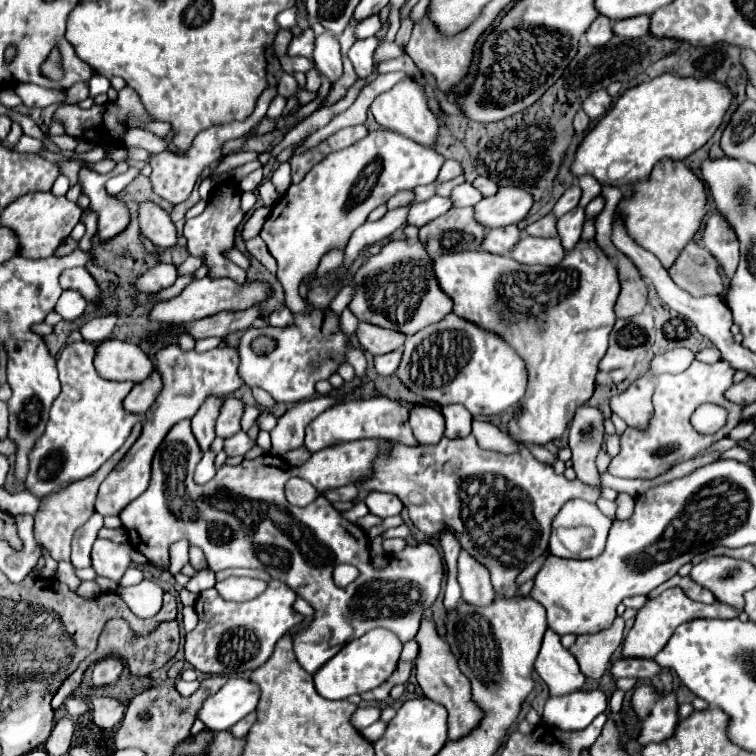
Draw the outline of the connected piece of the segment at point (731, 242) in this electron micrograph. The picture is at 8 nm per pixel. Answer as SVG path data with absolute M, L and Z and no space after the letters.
M712 214L708 218L702 240L706 248L716 256L716 260L722 264L726 276L730 278L738 266L740 242L736 240L736 234L732 232L732 226L724 220L724 216Z

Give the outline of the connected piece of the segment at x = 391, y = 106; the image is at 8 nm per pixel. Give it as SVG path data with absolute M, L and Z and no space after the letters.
M404 80L404 82L398 82L392 90L380 94L372 106L370 106L370 112L374 114L376 122L382 126L382 128L388 128L388 130L394 130L426 148L436 148L438 146L438 134L440 134L440 122L438 118L428 110L426 106L426 100L424 100L424 94L422 94L422 88L418 82L414 80Z

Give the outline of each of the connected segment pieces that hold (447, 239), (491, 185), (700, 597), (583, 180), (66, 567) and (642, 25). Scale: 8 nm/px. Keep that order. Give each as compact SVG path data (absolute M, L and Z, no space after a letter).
M452 208L444 216L432 220L420 228L420 240L426 242L426 250L432 256L448 252L480 250L486 228L476 224L474 208Z
M478 176L474 182L472 182L484 196L492 196L492 194L496 194L498 192L498 184L490 178L490 176Z
M676 574L676 576L672 576L670 580L666 580L664 584L660 584L658 588L654 588L650 594L648 594L648 598L656 598L656 596L660 596L664 590L668 590L668 588L682 588L692 600L698 600L698 602L704 602L704 604L712 604L712 602L716 602L716 596L712 594L712 592L708 592L706 588L702 588L700 584L696 584L690 576L680 576L680 574Z
M580 176L578 178L578 186L582 188L582 200L580 200L580 206L584 208L594 196L600 194L600 182L598 180L592 180L592 176Z
M58 562L56 580L64 582L72 592L76 592L76 588L80 586L80 578L76 576L76 570L74 570L74 566L70 562Z
M646 14L614 22L614 32L618 36L626 36L626 38L640 38L640 36L648 34L648 30L650 30L650 16L646 16Z

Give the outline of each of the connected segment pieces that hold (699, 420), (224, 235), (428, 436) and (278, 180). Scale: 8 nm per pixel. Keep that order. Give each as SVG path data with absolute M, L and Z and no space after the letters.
M702 404L692 414L690 422L699 433L714 434L726 424L727 418L726 408L720 408L716 404Z
M224 182L224 184L216 186L214 192L210 194L206 210L200 216L196 216L196 218L186 220L184 238L188 240L188 252L192 256L202 256L204 258L204 264L208 264L212 268L210 270L212 278L228 276L228 278L232 278L232 280L236 280L240 284L246 280L246 270L236 266L234 262L230 262L230 260L226 260L222 256L224 250L232 248L234 232L236 232L238 224L242 222L242 218L244 218L244 212L240 210L240 190L232 182Z
M430 404L410 408L410 426L420 444L436 444L444 434L444 416Z
M284 162L276 168L276 172L272 174L272 182L280 194L284 194L288 190L288 186L290 186L290 164L288 162Z

